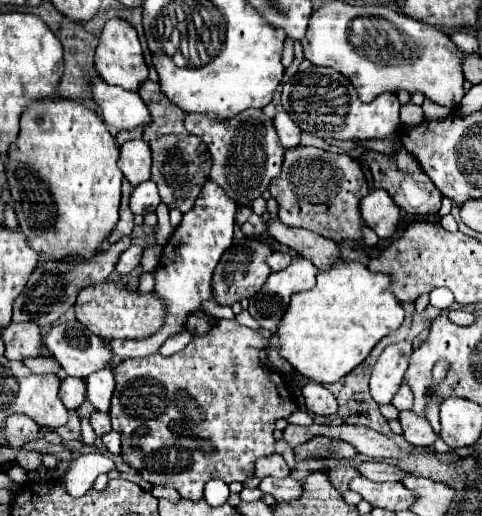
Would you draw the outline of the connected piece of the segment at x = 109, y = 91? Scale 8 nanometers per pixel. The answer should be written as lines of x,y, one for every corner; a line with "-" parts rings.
99,75
93,79
93,97
101,107
103,121
107,125
131,131
135,127
145,127
151,123
151,113
137,93
107,85
103,79
99,79

